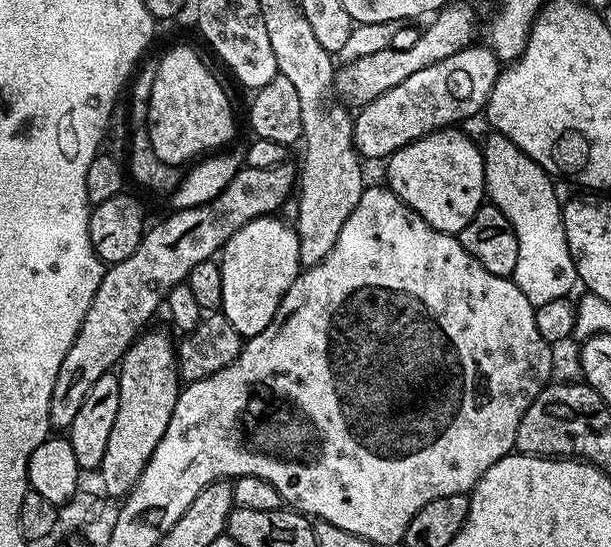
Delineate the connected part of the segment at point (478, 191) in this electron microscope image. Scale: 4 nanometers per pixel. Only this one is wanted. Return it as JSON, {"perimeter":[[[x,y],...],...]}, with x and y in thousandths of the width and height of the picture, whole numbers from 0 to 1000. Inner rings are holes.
{"perimeter":[[[722,236],[709,239],[704,247],[694,247],[689,254],[679,254],[671,265],[651,272],[635,285],[633,340],[671,382],[678,382],[691,395],[704,413],[718,422],[728,422],[733,430],[751,431],[756,419],[776,397],[776,389],[789,377],[795,364],[792,347],[792,302],[795,291],[779,271],[779,261],[766,247],[758,247],[753,236]]]}

